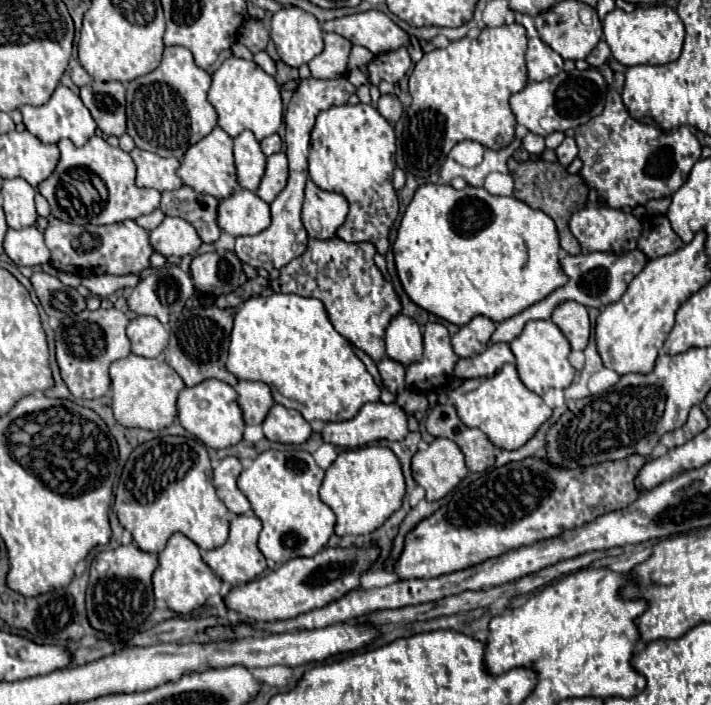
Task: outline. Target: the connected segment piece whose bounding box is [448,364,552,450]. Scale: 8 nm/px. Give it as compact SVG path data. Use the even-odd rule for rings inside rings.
M504 364L500 372L490 378L466 380L460 388L448 390L448 396L454 400L460 420L470 428L480 428L490 442L502 450L518 450L524 446L552 416L552 408L520 382L514 364Z

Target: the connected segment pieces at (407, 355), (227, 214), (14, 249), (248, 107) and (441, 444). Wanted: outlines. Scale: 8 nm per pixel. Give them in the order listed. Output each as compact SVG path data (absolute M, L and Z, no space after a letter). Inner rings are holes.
M396 316L386 330L386 354L388 358L408 366L422 356L422 332L420 326L408 316Z
M236 190L218 206L218 226L232 236L258 234L270 226L270 206L250 190Z
M36 226L8 230L4 238L4 252L18 266L42 266L50 260L50 250L42 232Z
M230 56L220 64L220 68L212 74L212 86L208 90L208 102L218 112L218 126L230 134L238 136L244 128L252 130L256 140L262 140L274 134L282 124L282 98L278 82L266 74L254 60L234 58Z
M436 438L428 450L412 458L412 476L426 490L426 500L434 502L454 490L468 474L462 450L448 438Z

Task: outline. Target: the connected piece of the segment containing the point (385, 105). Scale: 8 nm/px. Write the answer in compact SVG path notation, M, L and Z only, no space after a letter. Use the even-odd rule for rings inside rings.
M396 94L380 96L380 100L378 100L378 112L388 122L396 122L400 118L400 114L402 114L402 102L396 98Z

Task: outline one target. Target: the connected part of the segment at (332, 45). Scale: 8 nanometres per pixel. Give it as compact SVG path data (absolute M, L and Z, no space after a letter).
M324 34L324 50L308 62L312 78L340 78L348 72L348 54L352 44L340 34Z

